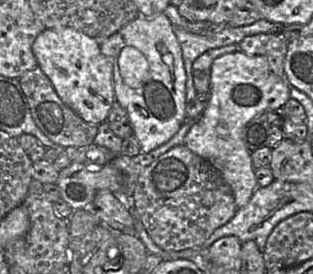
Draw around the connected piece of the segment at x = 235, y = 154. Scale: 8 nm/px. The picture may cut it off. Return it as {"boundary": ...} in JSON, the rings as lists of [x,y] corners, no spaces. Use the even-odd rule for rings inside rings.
{"boundary":[[[236,51],[217,57],[211,65],[208,103],[192,123],[183,144],[218,171],[230,187],[237,208],[244,207],[258,187],[251,152],[244,142],[244,128],[257,114],[283,107],[291,98],[289,85],[271,70],[265,56]]]}

